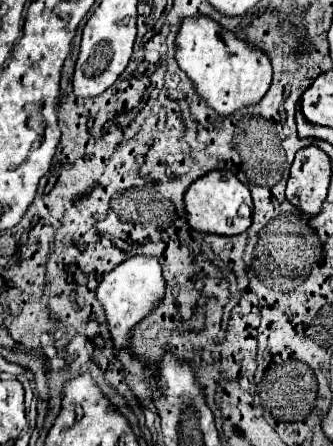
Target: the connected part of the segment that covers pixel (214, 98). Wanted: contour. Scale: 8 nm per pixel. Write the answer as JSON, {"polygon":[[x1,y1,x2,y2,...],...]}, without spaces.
{"polygon":[[208,17,182,21,176,35,174,59,192,81,194,91,220,117,230,117,244,107,260,103,272,81,272,65,268,57,260,49,252,49,252,45,238,41,234,33,220,29,220,25]]}

